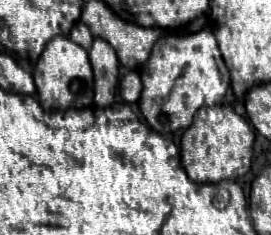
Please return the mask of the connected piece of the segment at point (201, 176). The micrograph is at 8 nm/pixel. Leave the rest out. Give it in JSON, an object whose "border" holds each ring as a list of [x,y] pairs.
{"border":[[[222,106],[200,108],[196,112],[196,122],[190,128],[190,136],[184,138],[188,144],[182,146],[182,168],[194,184],[212,184],[222,180],[242,178],[250,168],[250,148],[254,132],[246,120],[238,118],[234,112]]]}

